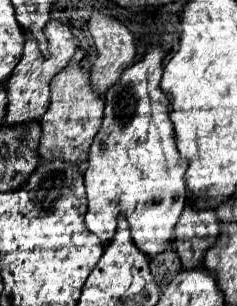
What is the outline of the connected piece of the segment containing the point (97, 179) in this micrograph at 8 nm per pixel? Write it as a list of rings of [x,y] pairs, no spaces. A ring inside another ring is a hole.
[[[153,44],[145,50],[143,58],[125,68],[119,82],[105,92],[105,118],[101,130],[93,138],[89,150],[89,162],[85,170],[85,188],[89,208],[85,214],[87,228],[107,244],[117,228],[117,216],[123,214],[129,220],[133,242],[147,256],[155,256],[167,248],[167,242],[173,240],[173,228],[177,218],[187,202],[185,188],[185,172],[187,160],[177,152],[177,140],[173,136],[173,122],[169,120],[169,98],[161,92],[161,76],[163,76],[163,58],[165,52],[159,44]]]

